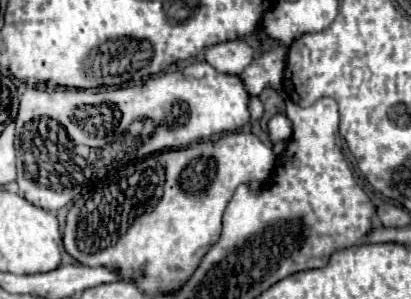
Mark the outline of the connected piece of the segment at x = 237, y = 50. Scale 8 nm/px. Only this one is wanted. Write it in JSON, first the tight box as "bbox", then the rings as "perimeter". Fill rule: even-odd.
{"bbox":[206,40,254,74],"perimeter":[[[230,40],[214,44],[206,50],[206,62],[224,74],[242,74],[254,60],[254,48],[246,40]]]}

